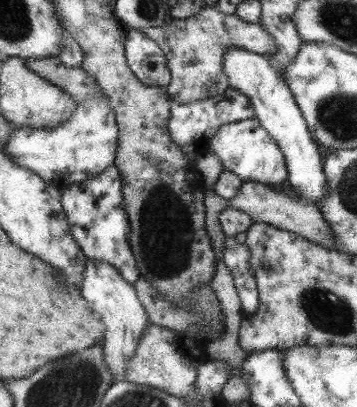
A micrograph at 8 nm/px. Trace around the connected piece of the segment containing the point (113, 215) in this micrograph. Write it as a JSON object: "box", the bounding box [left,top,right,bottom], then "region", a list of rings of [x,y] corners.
{"box":[61,163,139,282],"region":[[[112,163],[96,177],[61,189],[61,207],[72,240],[78,249],[91,260],[105,261],[128,282],[139,278],[135,257],[128,246],[128,218],[122,207],[122,181],[118,169]]]}

